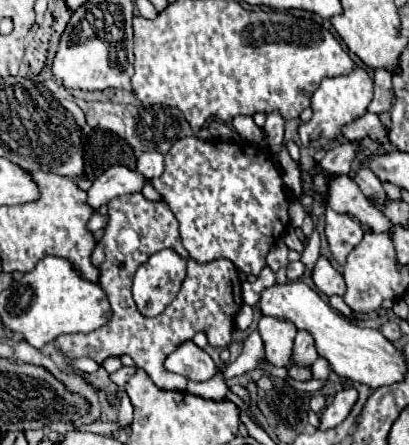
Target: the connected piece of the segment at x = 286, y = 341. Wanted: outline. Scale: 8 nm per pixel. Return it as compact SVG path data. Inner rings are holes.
M261 317L257 329L265 343L265 353L267 353L267 357L273 357L271 363L275 367L285 367L289 371L289 377L293 377L295 381L313 379L311 367L295 365L291 361L293 341L297 335L297 327L291 321L279 319L279 317Z

